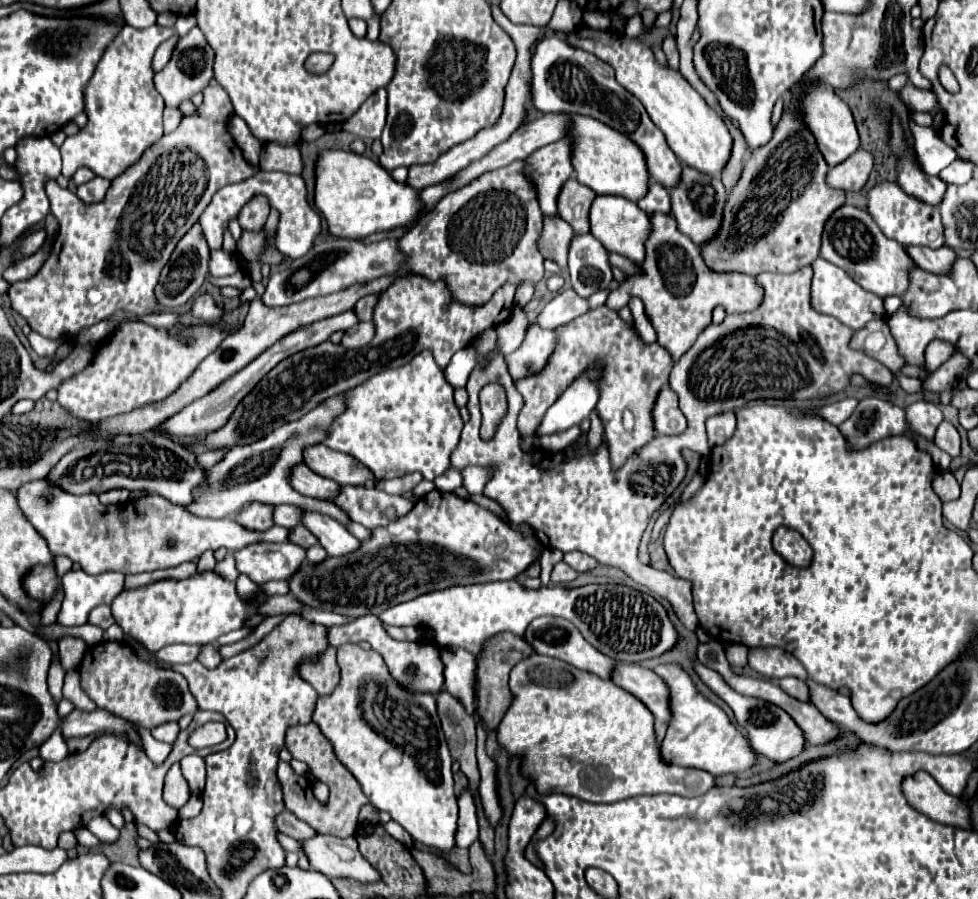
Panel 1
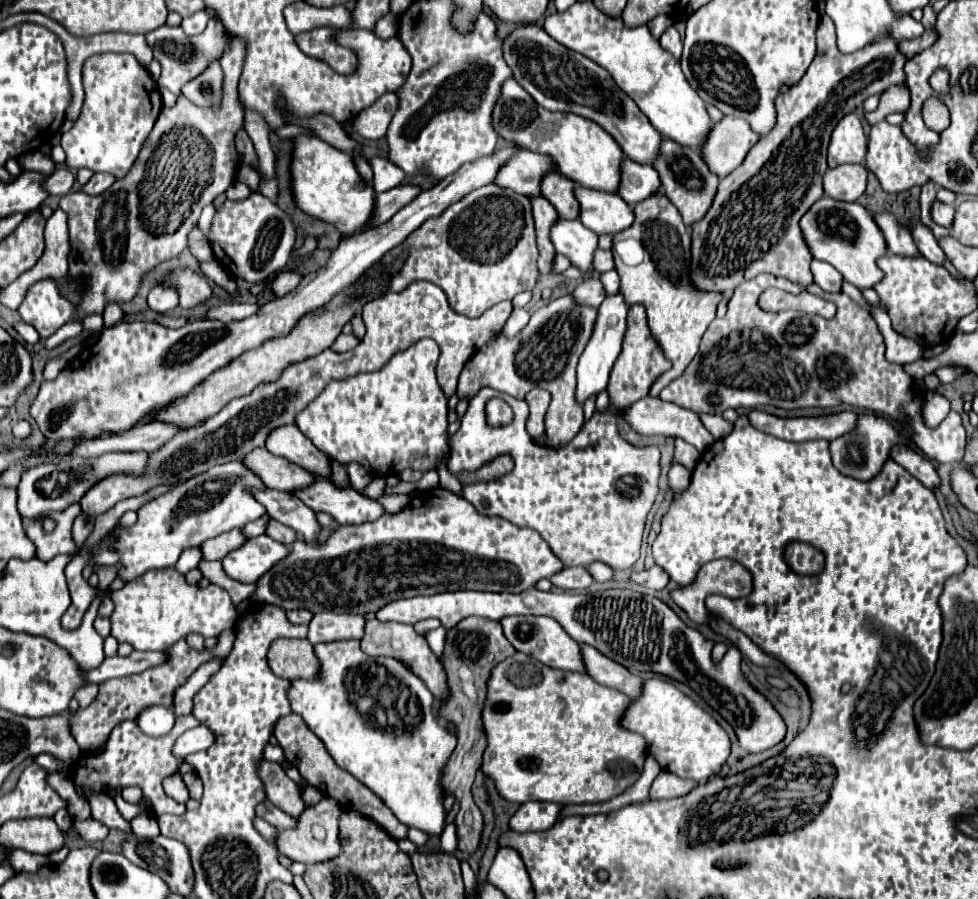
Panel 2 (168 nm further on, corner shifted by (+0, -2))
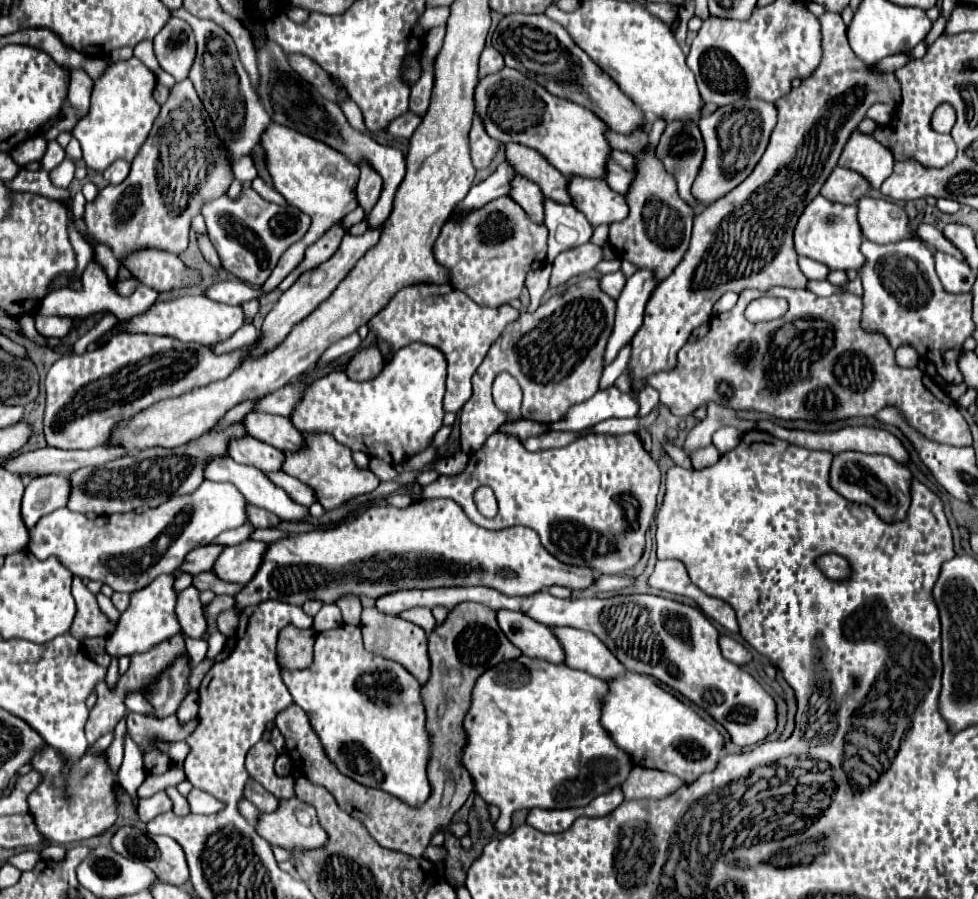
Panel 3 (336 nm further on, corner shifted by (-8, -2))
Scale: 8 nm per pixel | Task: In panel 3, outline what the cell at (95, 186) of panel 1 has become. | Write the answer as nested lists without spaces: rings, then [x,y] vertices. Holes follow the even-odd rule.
[[[114,162],[110,168],[104,170],[104,178],[106,178],[112,186],[116,186],[116,184],[120,184],[120,182],[126,180],[128,172],[130,172],[130,164],[128,164],[128,162]]]

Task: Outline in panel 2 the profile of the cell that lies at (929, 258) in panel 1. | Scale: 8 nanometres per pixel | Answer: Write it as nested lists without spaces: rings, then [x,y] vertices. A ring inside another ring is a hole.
[[[890,212],[874,214],[874,222],[880,226],[880,232],[884,234],[888,252],[902,254],[902,256],[916,256],[918,248],[912,242],[912,234],[908,234],[908,228],[898,224],[896,216]]]

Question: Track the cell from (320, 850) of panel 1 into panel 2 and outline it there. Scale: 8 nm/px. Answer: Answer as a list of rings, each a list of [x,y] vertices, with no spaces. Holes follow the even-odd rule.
[[[324,796],[320,804],[304,808],[300,814],[300,820],[296,828],[292,830],[280,830],[278,836],[274,838],[274,846],[278,848],[280,854],[288,856],[292,862],[302,862],[302,864],[316,864],[324,862],[328,858],[336,858],[340,854],[340,842],[338,842],[338,818],[342,810],[336,800]]]

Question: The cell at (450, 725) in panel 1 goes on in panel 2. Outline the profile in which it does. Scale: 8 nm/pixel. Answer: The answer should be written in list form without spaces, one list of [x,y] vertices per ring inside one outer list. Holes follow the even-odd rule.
[[[372,618],[372,620],[366,620],[364,638],[360,642],[362,642],[362,650],[368,656],[390,656],[390,658],[396,658],[398,662],[408,664],[408,668],[412,670],[412,674],[416,674],[428,686],[428,690],[432,692],[432,696],[438,702],[448,698],[448,686],[446,686],[444,668],[442,668],[440,660],[436,658],[436,654],[430,650],[426,638],[420,636],[414,630],[414,626],[400,624],[400,622],[380,622],[380,620]]]

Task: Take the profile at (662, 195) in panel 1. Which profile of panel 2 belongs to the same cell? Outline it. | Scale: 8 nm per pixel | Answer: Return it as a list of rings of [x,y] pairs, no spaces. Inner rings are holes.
[[[624,156],[620,166],[618,194],[624,202],[634,206],[636,202],[652,196],[660,188],[660,178],[650,164],[638,164]]]

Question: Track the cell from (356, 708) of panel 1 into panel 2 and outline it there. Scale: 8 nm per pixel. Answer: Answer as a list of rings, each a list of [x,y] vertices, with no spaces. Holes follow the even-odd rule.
[[[358,640],[320,642],[314,644],[314,654],[320,662],[320,674],[314,680],[292,680],[288,700],[296,714],[304,718],[308,728],[326,744],[334,762],[376,792],[394,816],[426,834],[440,836],[444,830],[444,796],[440,790],[440,770],[450,758],[456,738],[438,724],[434,714],[434,698],[420,678],[416,678],[404,664],[394,658],[370,658],[360,650]]]

